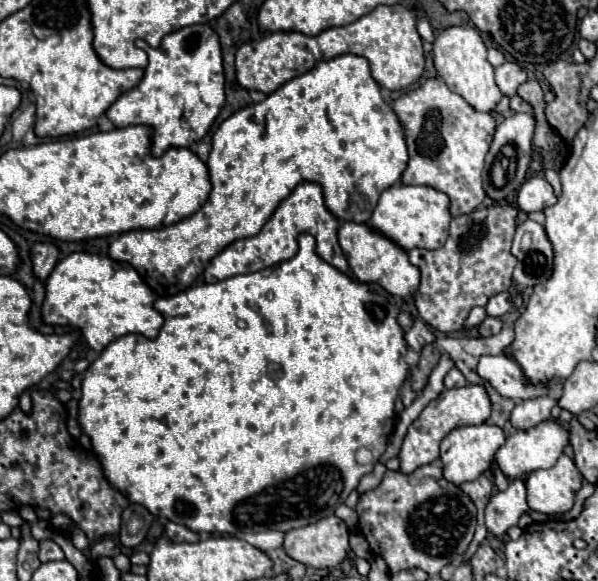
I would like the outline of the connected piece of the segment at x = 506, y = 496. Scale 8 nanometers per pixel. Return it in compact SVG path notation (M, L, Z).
M516 478L508 484L504 492L496 492L486 506L486 526L492 534L500 536L510 526L516 526L522 514L530 514L532 520L544 522L548 516L532 512L526 504L526 484L522 478Z

